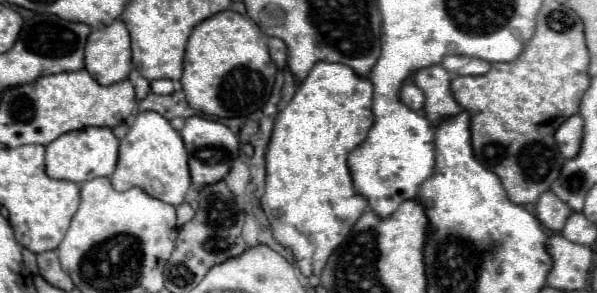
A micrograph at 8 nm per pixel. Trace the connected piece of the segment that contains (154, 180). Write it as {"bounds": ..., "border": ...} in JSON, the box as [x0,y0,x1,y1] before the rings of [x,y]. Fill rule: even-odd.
{"bounds":[110,112,192,206],"border":[[[140,112],[134,120],[134,126],[130,126],[128,134],[120,140],[118,166],[110,182],[118,192],[140,186],[150,196],[180,206],[192,184],[188,172],[188,152],[184,148],[182,136],[170,126],[166,118],[160,118],[160,114]]]}

